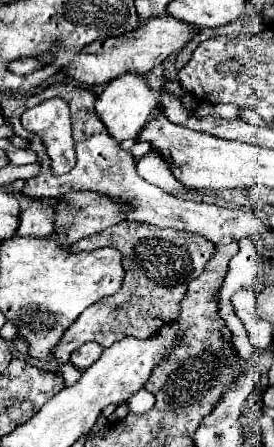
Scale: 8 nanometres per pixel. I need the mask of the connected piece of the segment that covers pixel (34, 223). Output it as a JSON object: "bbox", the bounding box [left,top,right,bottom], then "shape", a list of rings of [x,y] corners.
{"bbox":[20,198,56,238],"shape":[[[32,198],[32,204],[20,214],[20,236],[36,236],[44,238],[54,232],[54,218],[56,218],[56,206],[52,200],[44,198]]]}

